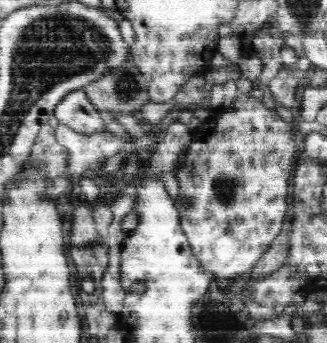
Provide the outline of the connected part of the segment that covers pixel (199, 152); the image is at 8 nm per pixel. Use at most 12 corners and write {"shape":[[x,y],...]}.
{"shape":[[242,93],[173,175],[193,255],[251,272],[277,239],[292,122]]}

